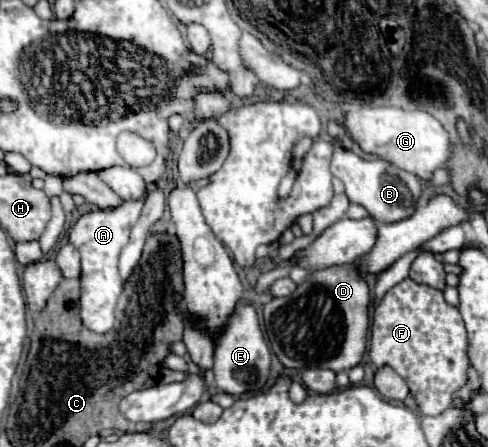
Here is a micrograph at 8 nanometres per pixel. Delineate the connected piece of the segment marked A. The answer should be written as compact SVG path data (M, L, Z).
M144 199L124 201L116 209L100 209L82 215L70 231L68 241L78 247L82 255L82 323L94 333L106 333L114 325L114 309L122 293L122 277L118 273L118 257L122 247L128 243L130 229L142 213Z

